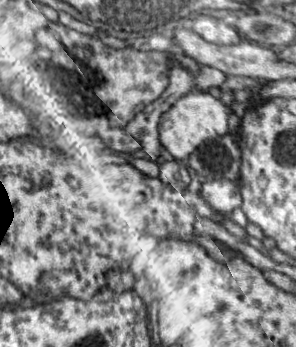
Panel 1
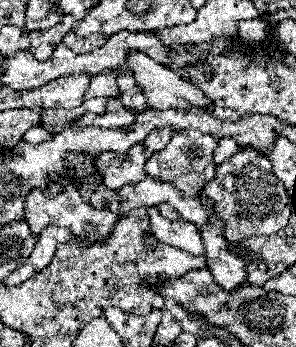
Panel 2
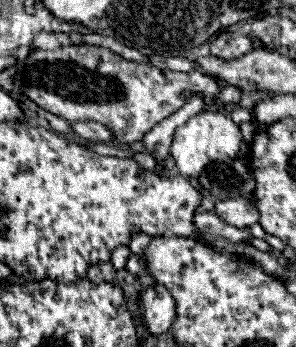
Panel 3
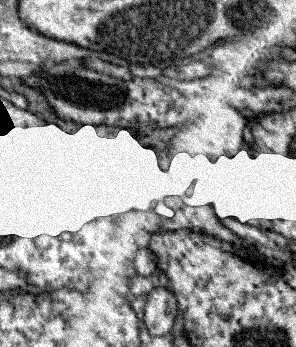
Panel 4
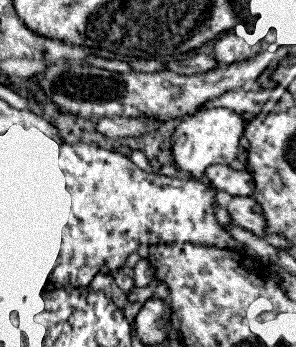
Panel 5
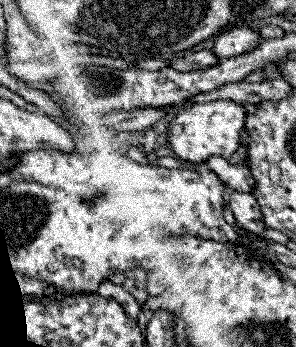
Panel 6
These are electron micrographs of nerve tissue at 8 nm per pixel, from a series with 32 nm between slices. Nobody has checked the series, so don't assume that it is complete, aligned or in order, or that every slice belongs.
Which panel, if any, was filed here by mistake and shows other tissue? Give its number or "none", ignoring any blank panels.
2

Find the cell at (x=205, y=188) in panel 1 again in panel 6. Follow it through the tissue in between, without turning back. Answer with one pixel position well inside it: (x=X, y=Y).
(x=247, y=212)

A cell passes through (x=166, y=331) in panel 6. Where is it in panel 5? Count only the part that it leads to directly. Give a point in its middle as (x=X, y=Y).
(x=153, y=319)

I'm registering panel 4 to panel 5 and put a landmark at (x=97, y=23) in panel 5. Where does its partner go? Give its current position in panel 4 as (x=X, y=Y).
(x=106, y=31)

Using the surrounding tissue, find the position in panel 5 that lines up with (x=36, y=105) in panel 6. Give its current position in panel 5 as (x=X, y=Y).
(x=27, y=101)

